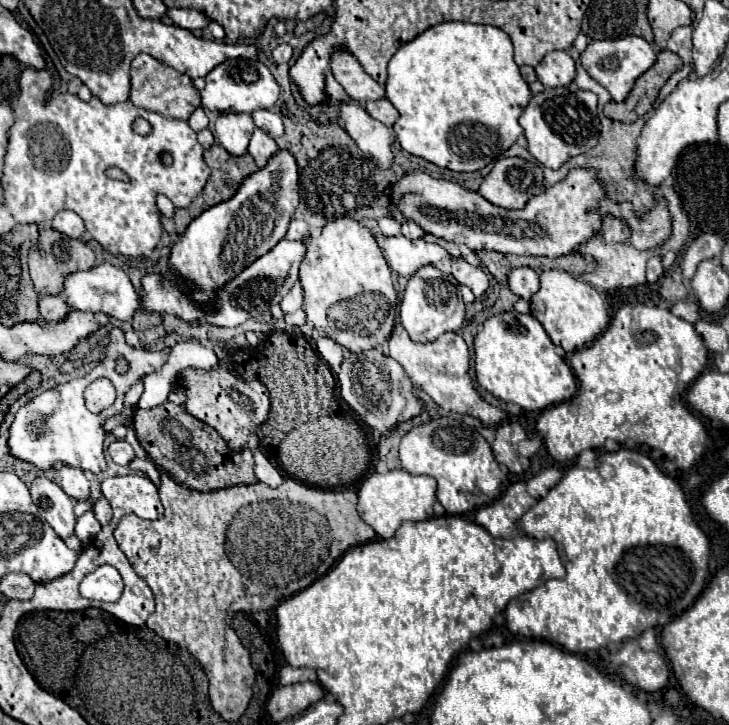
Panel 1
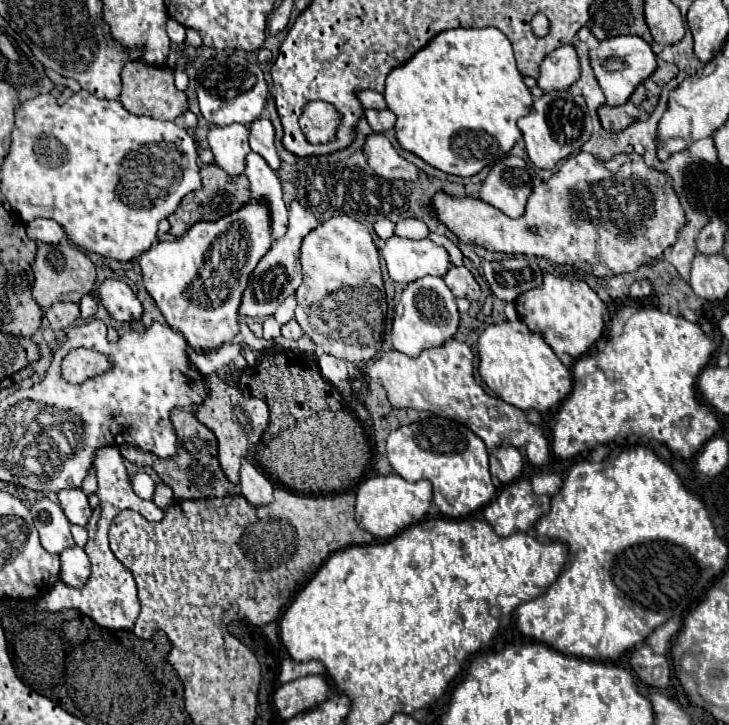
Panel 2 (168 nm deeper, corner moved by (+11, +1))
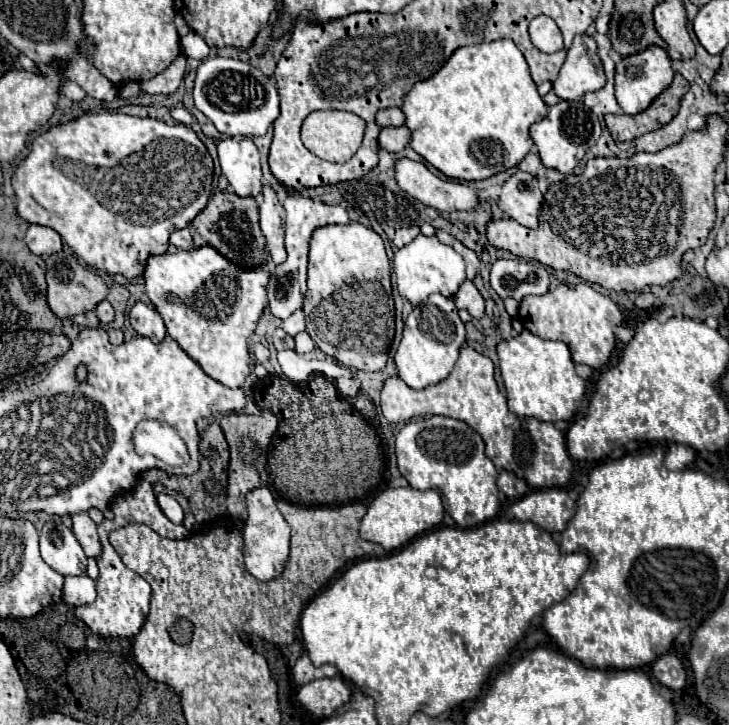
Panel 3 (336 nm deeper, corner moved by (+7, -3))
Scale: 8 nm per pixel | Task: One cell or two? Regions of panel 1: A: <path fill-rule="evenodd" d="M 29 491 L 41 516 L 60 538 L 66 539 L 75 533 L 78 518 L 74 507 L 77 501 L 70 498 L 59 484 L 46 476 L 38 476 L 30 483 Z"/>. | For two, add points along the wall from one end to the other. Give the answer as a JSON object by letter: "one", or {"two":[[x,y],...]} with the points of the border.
{"A":"one"}

